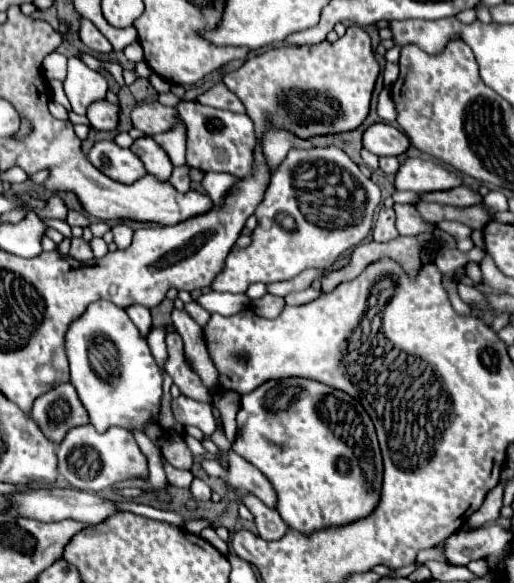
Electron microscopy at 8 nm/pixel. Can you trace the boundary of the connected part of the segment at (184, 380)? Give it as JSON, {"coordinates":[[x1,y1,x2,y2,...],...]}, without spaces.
{"coordinates":[[177,331,167,333,167,351,169,351,169,359,165,363,165,369,169,371,169,375,173,377,173,383,181,389,181,393,185,393,187,397,195,401,211,401,201,379,185,363,183,339,177,335]]}

